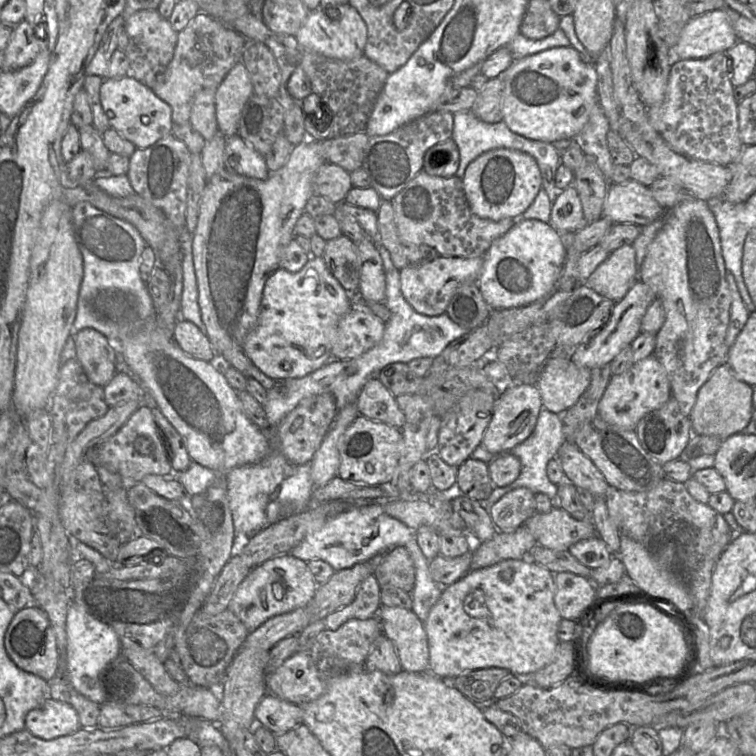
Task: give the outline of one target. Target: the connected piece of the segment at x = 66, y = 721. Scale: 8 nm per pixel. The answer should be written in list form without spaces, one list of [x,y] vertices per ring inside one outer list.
[[[49,697],[27,713],[25,728],[36,737],[52,740],[78,731],[81,725],[73,706]]]

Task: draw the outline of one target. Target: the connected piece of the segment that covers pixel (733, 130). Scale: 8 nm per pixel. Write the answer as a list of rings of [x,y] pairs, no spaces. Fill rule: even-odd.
[[[718,52],[704,59],[684,59],[676,61],[670,70],[668,86],[663,102],[647,109],[651,126],[677,153],[684,156],[731,166],[740,156],[744,145],[739,136],[738,103],[730,81],[731,61],[726,52]]]

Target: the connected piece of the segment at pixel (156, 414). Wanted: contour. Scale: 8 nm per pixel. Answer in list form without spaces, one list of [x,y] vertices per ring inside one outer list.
[[[157,406],[152,409],[154,420],[164,438],[167,457],[174,473],[186,470],[192,463],[183,437]]]

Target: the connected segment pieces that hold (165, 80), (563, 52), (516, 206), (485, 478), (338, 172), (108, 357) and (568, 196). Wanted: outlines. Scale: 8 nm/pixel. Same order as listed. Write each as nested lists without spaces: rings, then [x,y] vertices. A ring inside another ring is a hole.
[[[202,11],[178,32],[173,59],[162,75],[162,80],[151,88],[172,107],[174,124],[190,123],[195,95],[204,88],[218,88],[232,68],[242,61],[246,42],[247,39],[242,34]]]
[[[556,47],[549,50],[526,56],[522,59],[515,60],[513,64],[503,72],[499,78],[503,79],[505,88],[503,92],[503,122],[507,127],[514,133],[519,134],[525,138],[532,139],[535,141],[543,141],[548,143],[553,143],[557,140],[562,139],[574,139],[586,123],[589,120],[590,113],[593,107],[598,103],[597,95],[597,83],[598,76],[593,62],[588,62],[584,60],[584,57],[573,47]]]
[[[506,148],[494,149],[477,157],[468,165],[462,181],[472,213],[494,221],[521,218],[542,189],[536,160],[527,153]]]
[[[469,458],[458,467],[455,489],[458,493],[484,501],[494,488],[489,473],[489,463]]]
[[[326,161],[313,178],[314,193],[340,204],[353,188],[350,174],[341,166]]]
[[[92,328],[79,330],[74,337],[76,358],[89,379],[105,387],[115,375],[116,350],[111,341]]]
[[[573,185],[568,186],[553,203],[550,224],[560,233],[576,232],[587,225],[581,200]]]

